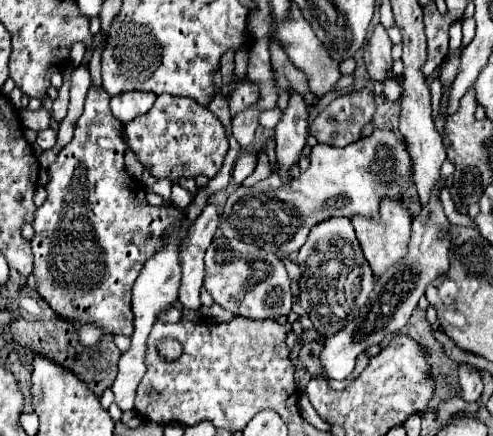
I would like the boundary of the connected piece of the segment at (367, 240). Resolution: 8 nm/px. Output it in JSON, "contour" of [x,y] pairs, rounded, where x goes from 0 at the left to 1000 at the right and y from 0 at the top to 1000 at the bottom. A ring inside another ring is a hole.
{"contour":[[[779,459],[771,468],[771,495],[763,505],[746,505],[738,495],[718,495],[714,500],[722,546],[730,555],[738,592],[746,596],[746,606],[751,606],[763,638],[771,638],[787,619],[787,610],[803,606],[807,596],[815,596],[828,583],[832,509],[836,509],[836,500],[824,486],[824,477],[811,463],[799,463],[799,459]]]}

